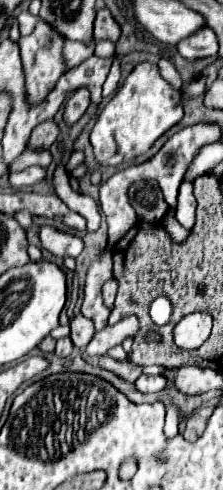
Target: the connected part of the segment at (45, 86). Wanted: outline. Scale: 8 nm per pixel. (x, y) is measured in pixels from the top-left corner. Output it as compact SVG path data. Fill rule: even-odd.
M38 21L34 31L28 37L20 37L18 41L24 69L24 87L30 105L40 105L64 73L64 39L48 29L50 27L46 27L46 23Z

